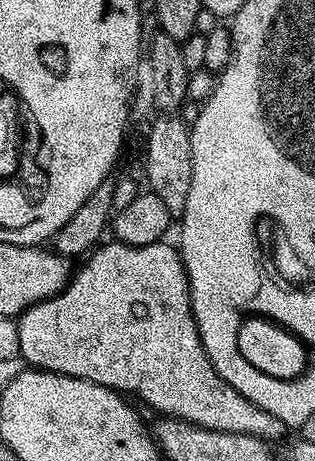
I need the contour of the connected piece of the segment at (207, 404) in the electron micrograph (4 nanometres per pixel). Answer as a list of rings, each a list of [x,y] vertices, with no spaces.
[[[115,239],[109,241],[109,245],[101,244],[87,254],[88,262],[73,272],[68,286],[61,293],[48,301],[31,305],[20,314],[16,321],[19,356],[33,369],[86,379],[115,389],[121,395],[133,393],[165,417],[189,421],[210,431],[241,433],[275,443],[286,433],[286,426],[234,391],[234,387],[214,371],[214,363],[210,363],[202,347],[192,314],[188,272],[184,270],[179,248],[164,241],[149,245],[123,245]]]

